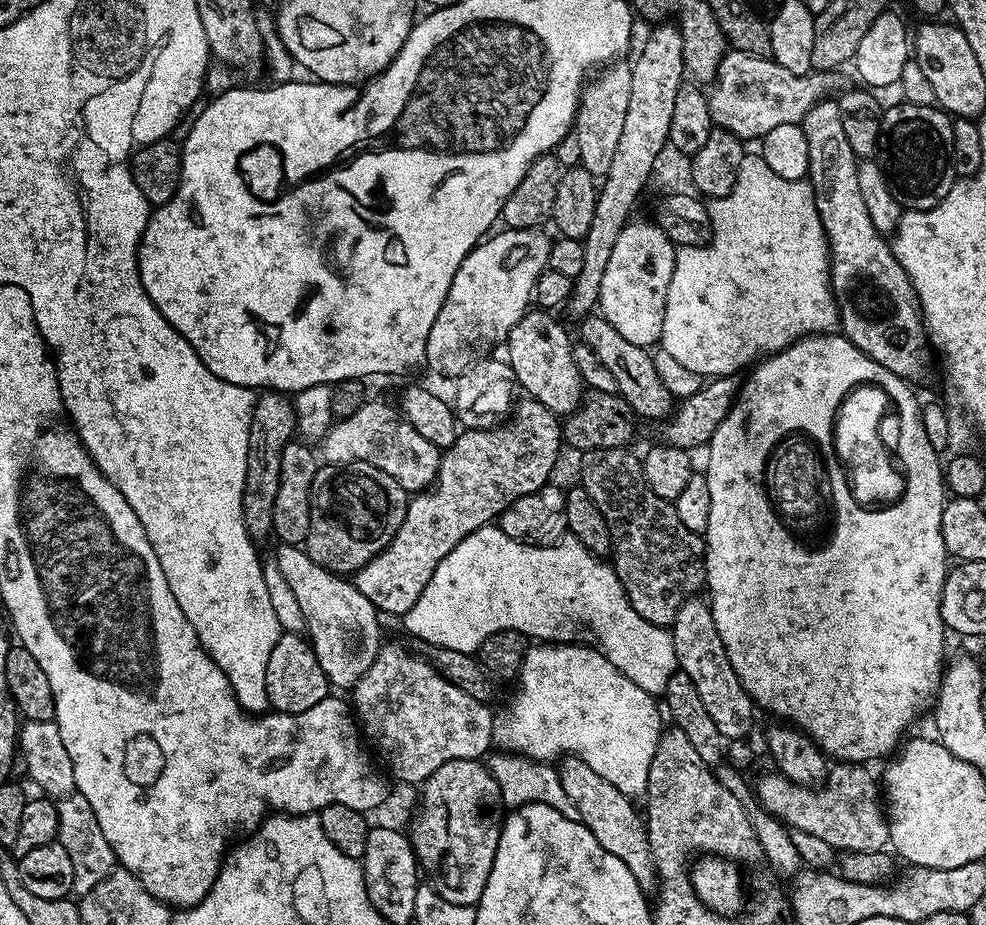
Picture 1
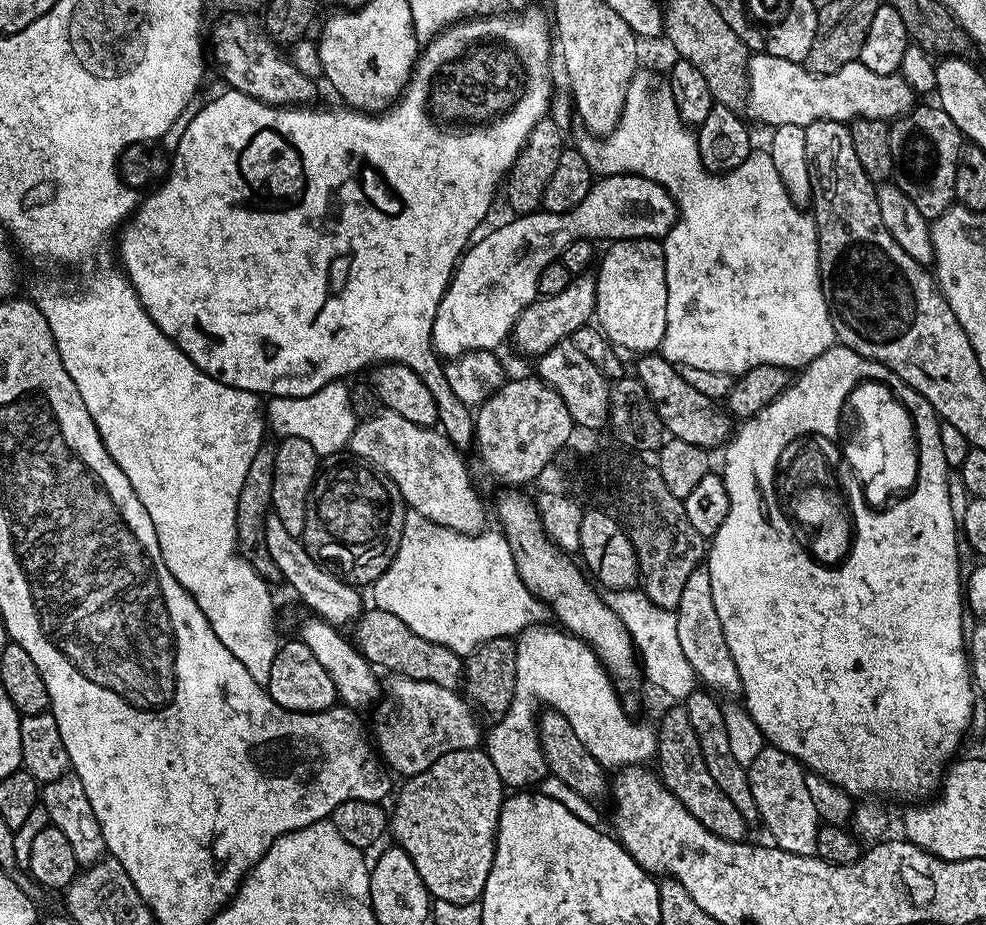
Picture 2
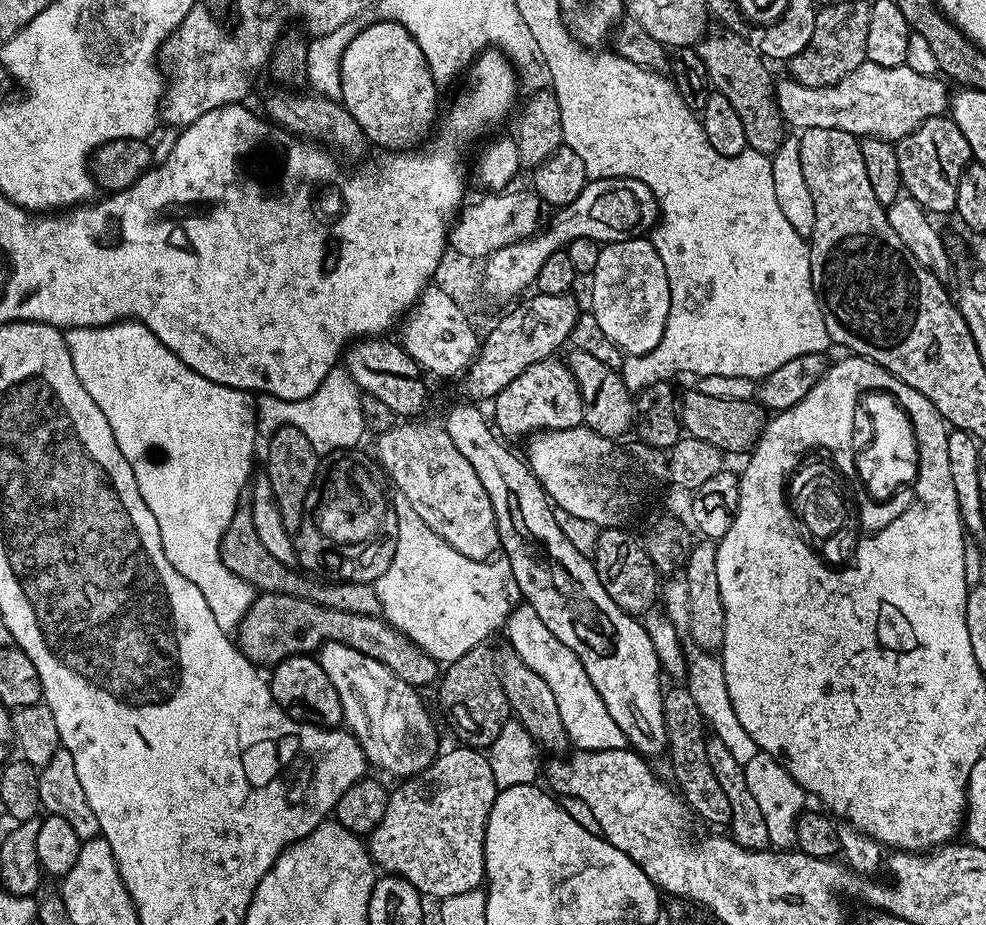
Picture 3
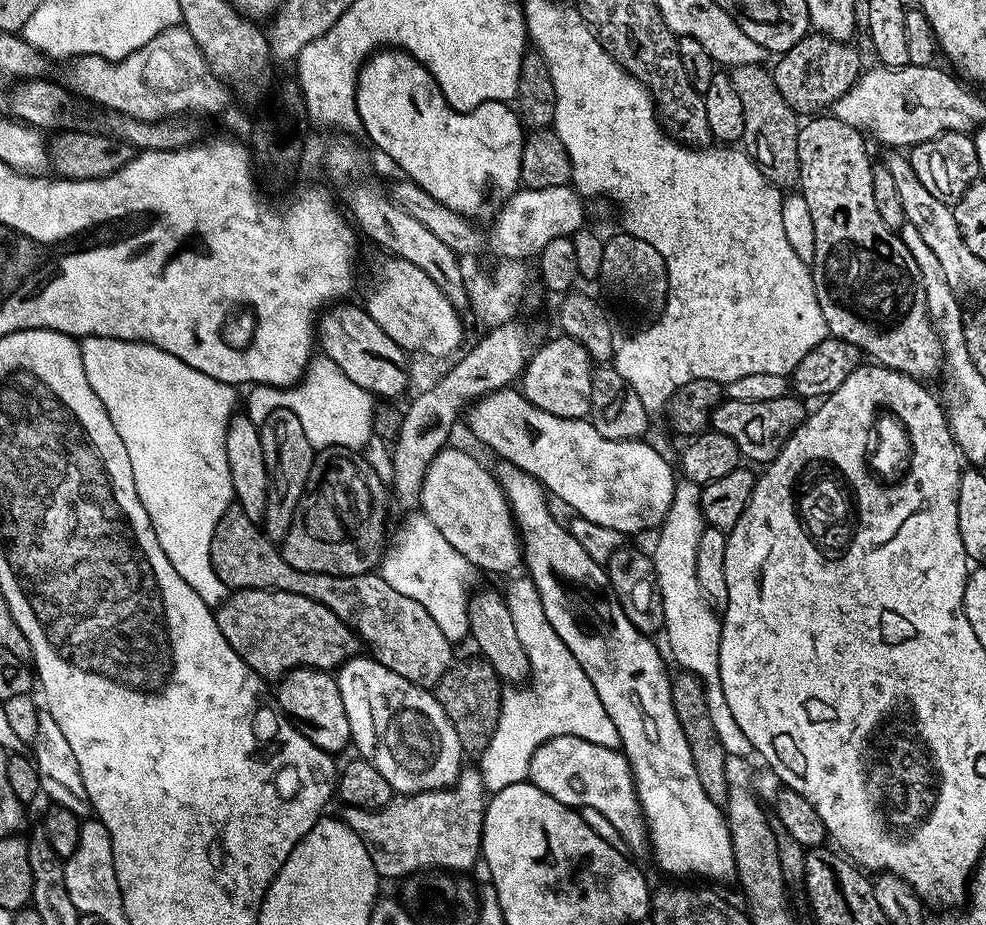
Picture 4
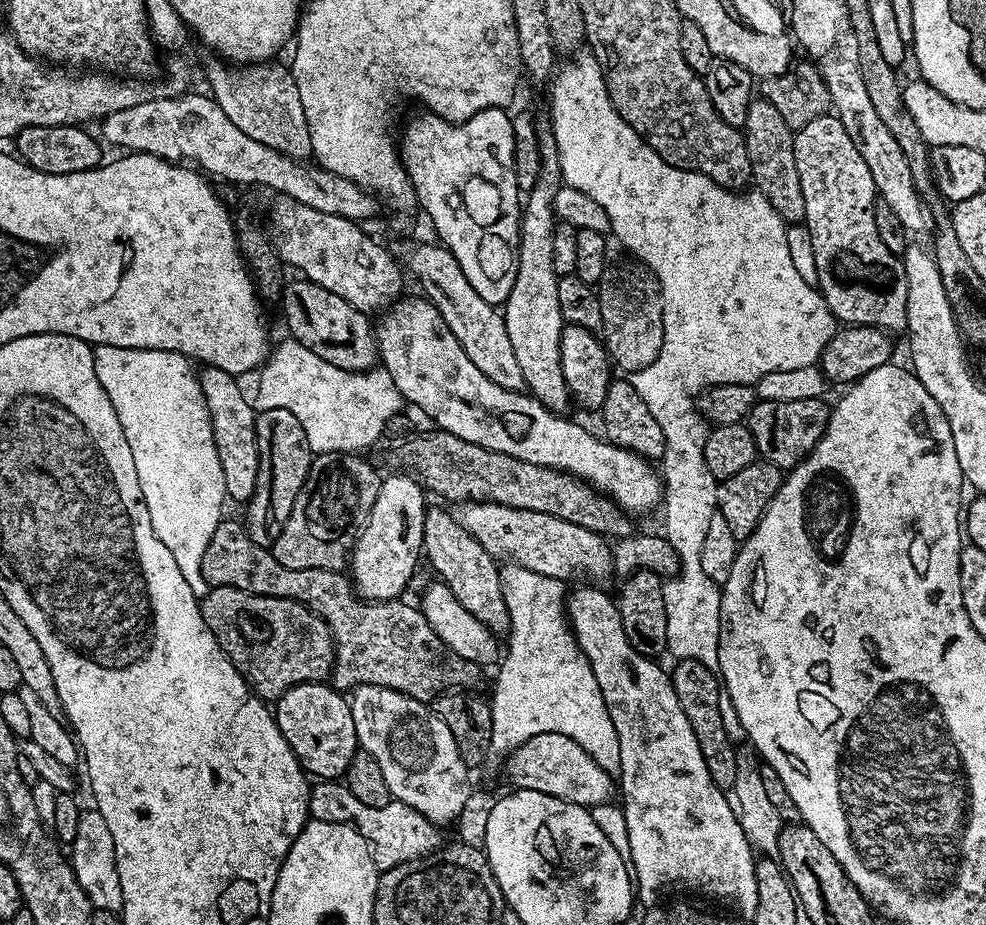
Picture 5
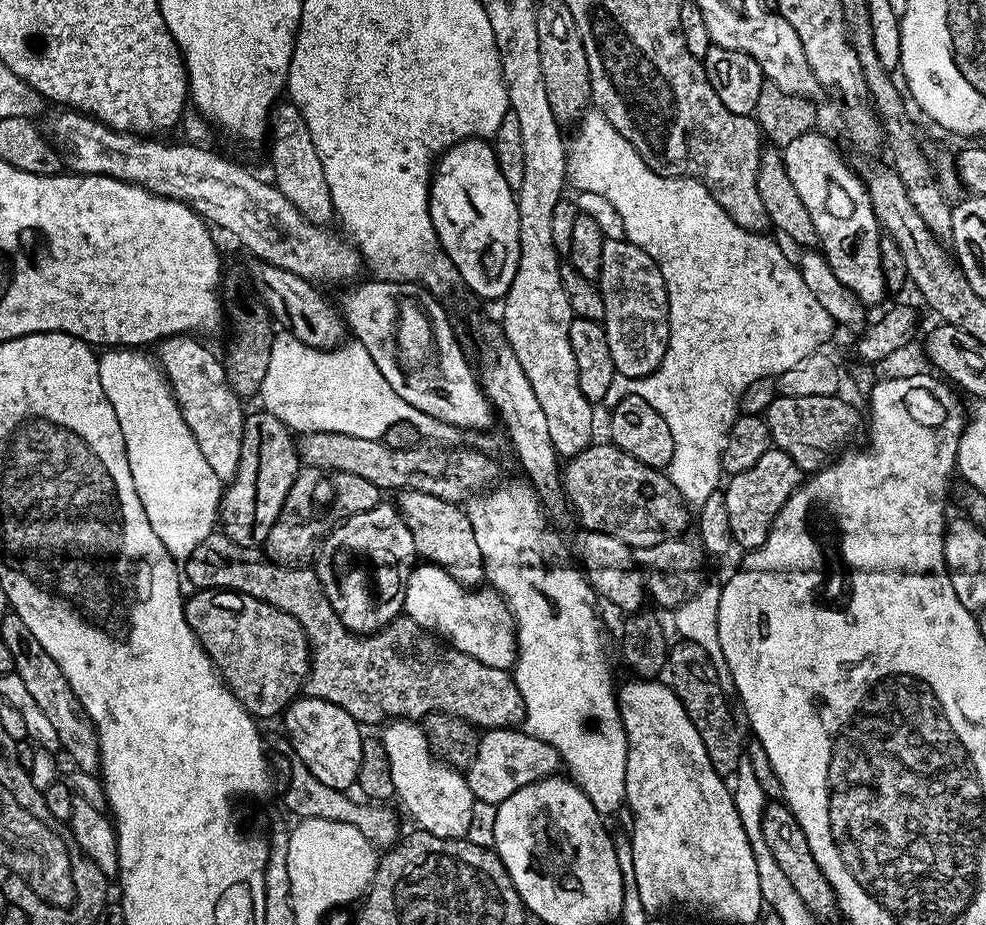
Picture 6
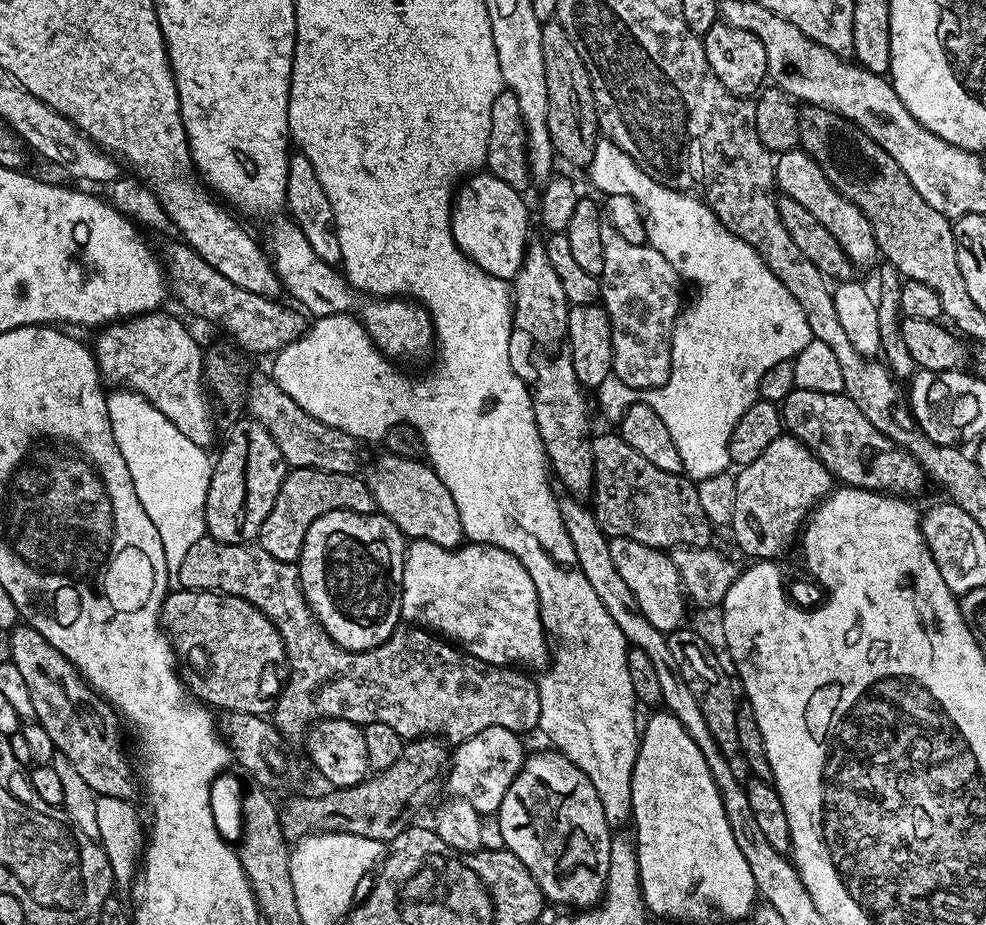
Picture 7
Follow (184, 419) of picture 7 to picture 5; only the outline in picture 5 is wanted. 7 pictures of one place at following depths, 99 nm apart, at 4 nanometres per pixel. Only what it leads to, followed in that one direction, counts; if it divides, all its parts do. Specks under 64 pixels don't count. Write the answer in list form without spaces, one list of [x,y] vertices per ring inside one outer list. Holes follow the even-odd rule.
[[[207,366],[199,369],[202,394],[206,398],[208,413],[212,419],[214,446],[218,450],[218,462],[222,462],[224,495],[229,501],[237,500],[240,506],[247,505],[258,482],[258,438],[256,437],[257,409],[253,401],[244,397],[241,381],[226,370]]]

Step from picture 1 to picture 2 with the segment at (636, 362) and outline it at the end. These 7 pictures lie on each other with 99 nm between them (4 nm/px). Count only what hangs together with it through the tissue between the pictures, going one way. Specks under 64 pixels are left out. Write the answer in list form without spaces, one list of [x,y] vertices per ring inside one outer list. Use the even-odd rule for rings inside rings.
[[[644,354],[637,360],[640,361],[636,364],[634,375],[646,390],[669,437],[690,442],[705,450],[720,450],[727,445],[734,431],[734,424],[727,411],[717,401],[706,398],[706,394],[694,390],[694,386],[690,386],[690,382],[682,378],[680,368],[670,363],[662,354]]]

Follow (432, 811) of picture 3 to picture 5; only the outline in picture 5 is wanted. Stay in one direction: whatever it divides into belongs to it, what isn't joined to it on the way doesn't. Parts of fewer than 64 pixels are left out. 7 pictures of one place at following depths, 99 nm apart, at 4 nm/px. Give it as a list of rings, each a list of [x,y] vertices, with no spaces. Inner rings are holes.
[[[320,780],[309,789],[308,813],[311,819],[320,822],[350,823],[367,841],[371,860],[380,872],[435,851],[442,844],[439,827],[432,824],[424,815],[418,814],[413,807],[406,806],[400,801],[392,801],[382,807],[368,806],[355,798],[347,783],[338,780]]]

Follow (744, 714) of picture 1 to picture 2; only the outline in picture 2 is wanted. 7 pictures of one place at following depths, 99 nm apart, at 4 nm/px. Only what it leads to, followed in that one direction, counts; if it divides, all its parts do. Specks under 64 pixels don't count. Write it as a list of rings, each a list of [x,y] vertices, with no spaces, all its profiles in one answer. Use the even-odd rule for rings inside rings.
[[[707,567],[696,568],[694,574],[686,578],[680,605],[674,611],[678,618],[678,639],[690,666],[694,666],[697,681],[713,693],[725,692],[728,696],[739,697],[742,689],[738,666],[734,666],[730,646],[726,646],[726,634],[722,634],[722,621],[718,618],[718,610],[714,610],[714,590],[710,590],[710,574]]]

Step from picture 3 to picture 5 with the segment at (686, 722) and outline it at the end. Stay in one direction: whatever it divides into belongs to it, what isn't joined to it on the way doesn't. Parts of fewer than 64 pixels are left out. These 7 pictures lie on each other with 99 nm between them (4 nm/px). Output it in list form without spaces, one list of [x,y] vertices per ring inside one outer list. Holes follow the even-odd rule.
[[[676,660],[670,668],[674,694],[678,694],[678,702],[682,702],[682,714],[690,718],[690,730],[694,730],[694,738],[698,738],[698,750],[702,750],[702,758],[706,758],[706,770],[710,770],[710,778],[718,787],[731,790],[735,782],[735,752],[737,745],[726,734],[726,726],[722,723],[724,708],[722,700],[722,684],[713,669],[702,666],[697,660]]]

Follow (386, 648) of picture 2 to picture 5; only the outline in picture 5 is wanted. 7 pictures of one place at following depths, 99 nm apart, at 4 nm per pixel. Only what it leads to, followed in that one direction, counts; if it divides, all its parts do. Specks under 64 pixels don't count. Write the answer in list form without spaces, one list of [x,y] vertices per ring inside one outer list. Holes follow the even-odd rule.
[[[213,588],[200,600],[200,617],[214,638],[244,675],[249,689],[265,702],[275,702],[299,684],[324,682],[331,677],[336,644],[328,624],[305,604],[281,596],[263,596],[241,588]]]

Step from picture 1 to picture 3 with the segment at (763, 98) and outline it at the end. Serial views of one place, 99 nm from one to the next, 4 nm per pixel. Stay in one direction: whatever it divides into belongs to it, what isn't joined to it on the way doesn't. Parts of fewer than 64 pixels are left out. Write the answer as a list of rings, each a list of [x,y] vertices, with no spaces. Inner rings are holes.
[[[865,60],[862,66],[858,66],[858,70],[850,70],[846,78],[830,86],[804,86],[797,80],[783,79],[777,79],[774,84],[776,105],[785,125],[792,130],[806,128],[846,130],[851,136],[857,138],[877,136],[883,140],[895,142],[906,134],[915,132],[918,126],[922,126],[922,122],[926,122],[926,118],[945,115],[950,108],[949,85],[939,75],[923,76],[918,74],[918,70],[910,70],[907,64],[891,68],[890,66],[878,66],[874,62]]]

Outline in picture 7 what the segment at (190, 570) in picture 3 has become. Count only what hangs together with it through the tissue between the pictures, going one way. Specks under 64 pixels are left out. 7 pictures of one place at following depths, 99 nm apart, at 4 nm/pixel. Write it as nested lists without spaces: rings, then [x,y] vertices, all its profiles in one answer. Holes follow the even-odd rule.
[[[112,390],[107,393],[110,426],[114,430],[114,442],[126,458],[126,470],[130,470],[138,502],[150,514],[150,522],[162,538],[162,550],[166,550],[169,565],[178,566],[190,546],[206,535],[204,507],[210,490],[210,478],[214,467],[205,449],[194,446],[166,414],[162,414],[142,394],[131,390]]]

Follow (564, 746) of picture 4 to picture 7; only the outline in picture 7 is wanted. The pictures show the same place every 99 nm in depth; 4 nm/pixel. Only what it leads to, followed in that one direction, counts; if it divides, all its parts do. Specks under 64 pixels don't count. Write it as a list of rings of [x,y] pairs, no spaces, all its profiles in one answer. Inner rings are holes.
[[[486,726],[482,734],[474,734],[474,738],[459,741],[450,756],[446,788],[453,797],[470,802],[474,810],[481,814],[499,813],[502,798],[506,798],[506,790],[510,790],[510,782],[522,770],[526,759],[524,744],[519,735],[506,726]]]

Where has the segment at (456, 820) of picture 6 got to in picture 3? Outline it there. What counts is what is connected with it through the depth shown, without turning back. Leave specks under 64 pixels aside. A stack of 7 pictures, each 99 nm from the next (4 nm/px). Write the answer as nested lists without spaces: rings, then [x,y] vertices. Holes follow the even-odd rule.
[[[337,640],[322,645],[318,659],[322,670],[326,670],[326,678],[338,690],[347,731],[362,746],[369,765],[376,767],[377,764],[397,778],[407,778],[418,775],[435,762],[442,747],[436,737],[436,724],[417,689],[402,682],[382,662],[374,662],[374,658],[358,654],[358,650],[342,646]]]

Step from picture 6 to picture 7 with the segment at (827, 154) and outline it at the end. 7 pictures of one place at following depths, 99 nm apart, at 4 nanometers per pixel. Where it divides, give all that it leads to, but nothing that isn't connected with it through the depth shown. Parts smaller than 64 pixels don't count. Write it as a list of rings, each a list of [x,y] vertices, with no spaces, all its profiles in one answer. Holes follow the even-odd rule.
[[[803,150],[782,152],[775,157],[774,163],[777,189],[783,195],[794,198],[794,202],[806,206],[806,210],[810,210],[810,214],[814,214],[814,218],[818,218],[818,222],[822,222],[822,226],[826,226],[826,230],[830,230],[830,234],[838,238],[838,246],[846,250],[846,258],[850,263],[854,266],[877,263],[878,249],[874,230],[870,226],[870,218],[866,218],[866,214],[862,214],[862,210],[854,206],[854,202],[847,200],[833,186],[830,178],[822,174],[822,166],[818,166],[818,162],[812,155]]]

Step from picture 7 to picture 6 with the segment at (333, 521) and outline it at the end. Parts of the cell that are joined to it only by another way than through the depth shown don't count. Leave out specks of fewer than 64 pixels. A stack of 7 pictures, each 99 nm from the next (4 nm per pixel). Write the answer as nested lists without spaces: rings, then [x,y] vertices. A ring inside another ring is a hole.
[[[381,502],[362,514],[354,514],[349,520],[342,521],[324,537],[314,556],[314,571],[318,582],[322,582],[322,590],[330,606],[334,606],[334,614],[338,614],[338,618],[352,632],[367,634],[385,628],[401,615],[406,582],[417,560],[414,538],[410,538],[410,530],[400,517],[399,507],[392,505],[391,508],[387,502]]]

